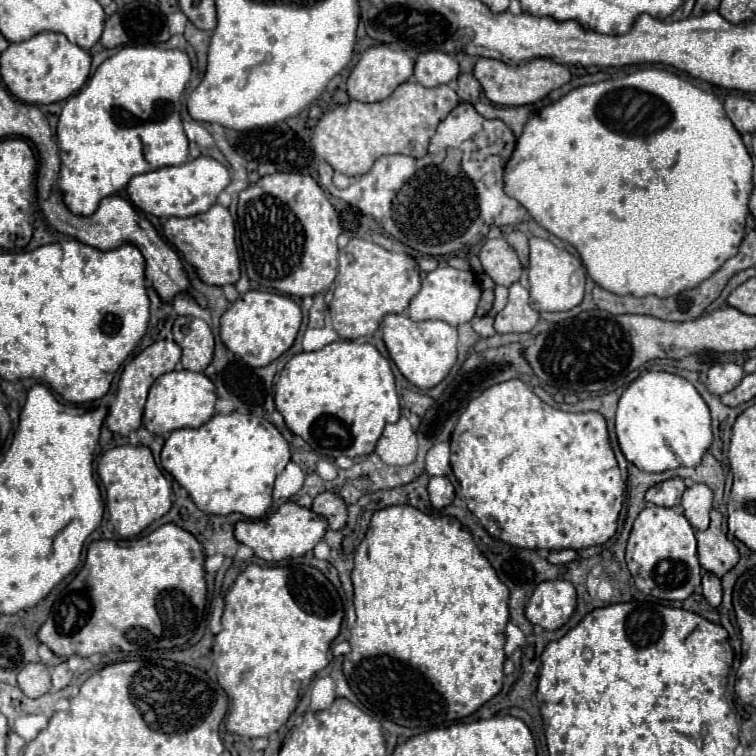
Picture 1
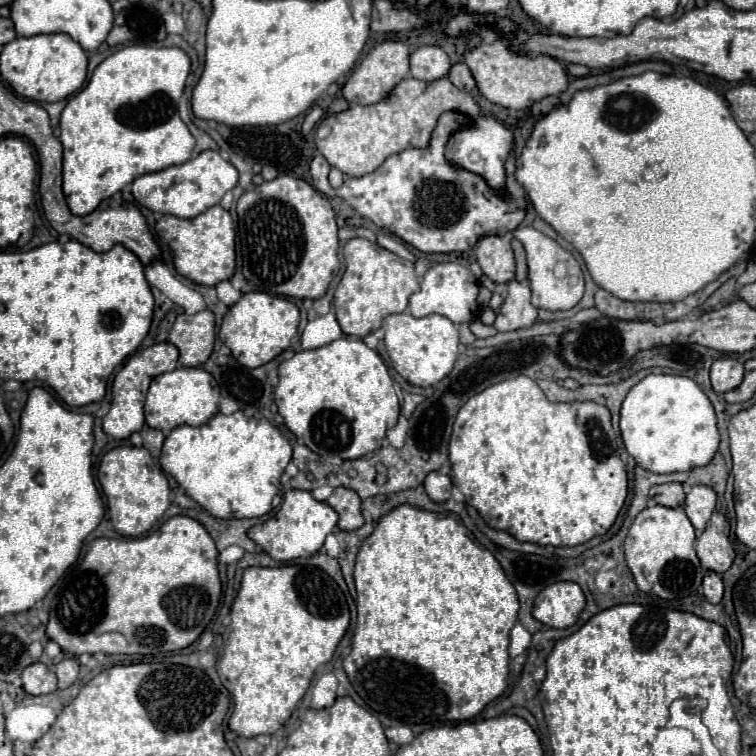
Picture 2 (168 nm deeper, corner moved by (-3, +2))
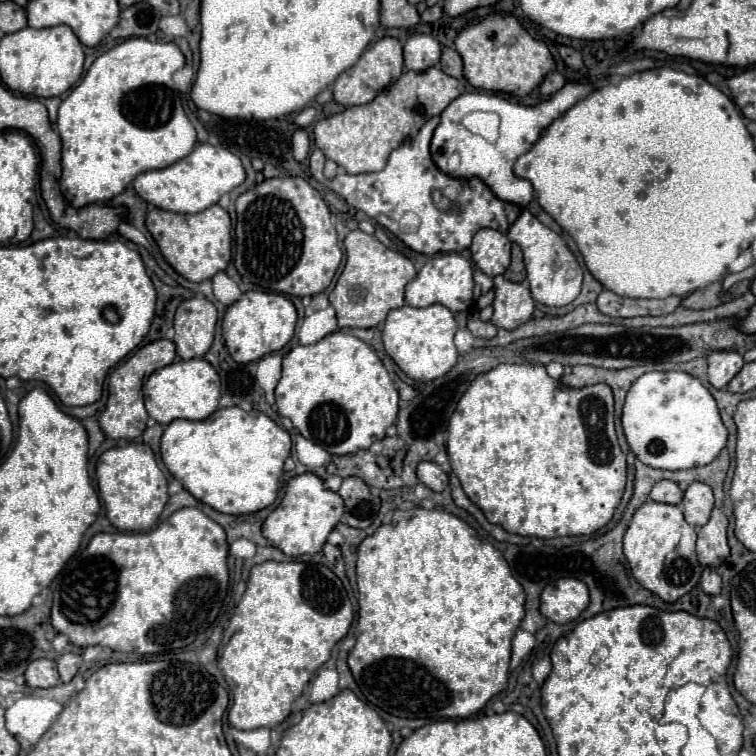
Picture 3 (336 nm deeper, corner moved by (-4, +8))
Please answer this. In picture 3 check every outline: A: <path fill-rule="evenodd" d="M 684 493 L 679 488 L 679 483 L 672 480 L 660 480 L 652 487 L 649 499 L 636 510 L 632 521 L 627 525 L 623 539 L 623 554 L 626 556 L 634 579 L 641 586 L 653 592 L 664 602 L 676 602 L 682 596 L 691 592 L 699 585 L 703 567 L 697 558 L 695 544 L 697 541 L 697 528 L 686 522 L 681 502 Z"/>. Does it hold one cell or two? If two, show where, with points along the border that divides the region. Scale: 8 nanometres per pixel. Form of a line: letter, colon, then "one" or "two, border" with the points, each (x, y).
A: two, border (649, 499), (665, 503), (680, 505)

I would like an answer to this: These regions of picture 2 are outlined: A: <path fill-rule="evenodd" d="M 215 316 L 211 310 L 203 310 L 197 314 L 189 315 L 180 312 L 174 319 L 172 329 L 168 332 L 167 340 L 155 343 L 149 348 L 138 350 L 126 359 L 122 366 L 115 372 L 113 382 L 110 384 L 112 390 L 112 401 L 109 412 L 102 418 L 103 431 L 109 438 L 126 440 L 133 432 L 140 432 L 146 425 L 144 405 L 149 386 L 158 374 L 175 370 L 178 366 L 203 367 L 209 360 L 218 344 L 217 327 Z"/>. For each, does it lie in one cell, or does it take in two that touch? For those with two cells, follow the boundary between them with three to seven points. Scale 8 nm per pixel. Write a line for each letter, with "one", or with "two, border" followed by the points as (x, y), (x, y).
A: two, border (167, 341), (170, 341), (178, 350), (177, 363), (179, 365)

